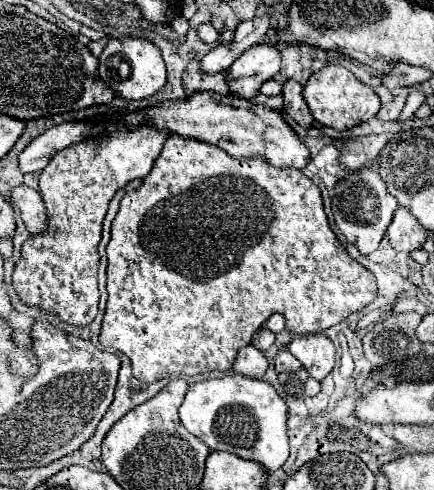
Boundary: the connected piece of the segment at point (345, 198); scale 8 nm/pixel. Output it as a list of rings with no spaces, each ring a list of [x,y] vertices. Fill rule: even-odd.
[[[360,170],[356,174],[342,176],[336,184],[336,194],[332,198],[332,214],[338,230],[346,236],[350,244],[358,248],[362,256],[370,256],[378,250],[396,208],[396,198],[392,198],[388,190],[384,190],[384,182],[376,170]]]

